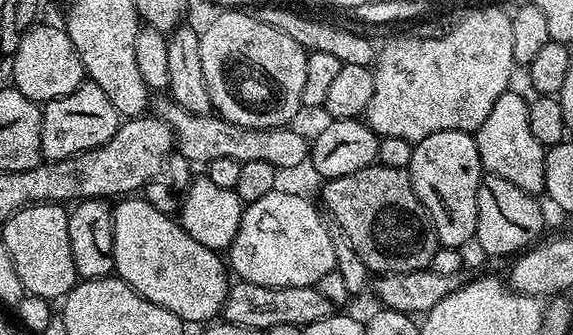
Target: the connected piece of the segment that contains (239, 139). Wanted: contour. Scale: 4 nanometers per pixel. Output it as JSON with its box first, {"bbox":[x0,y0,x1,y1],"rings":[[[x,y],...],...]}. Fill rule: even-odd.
{"bbox":[161,101,309,172],"rings":[[[164,101],[161,117],[175,133],[175,146],[191,162],[206,164],[213,160],[237,160],[240,164],[249,160],[262,160],[264,164],[273,164],[280,172],[295,170],[309,158],[309,138],[299,130],[291,130],[290,125],[273,128],[249,128],[238,126],[228,118],[221,118],[214,113],[194,114],[185,112],[176,102]]]}

